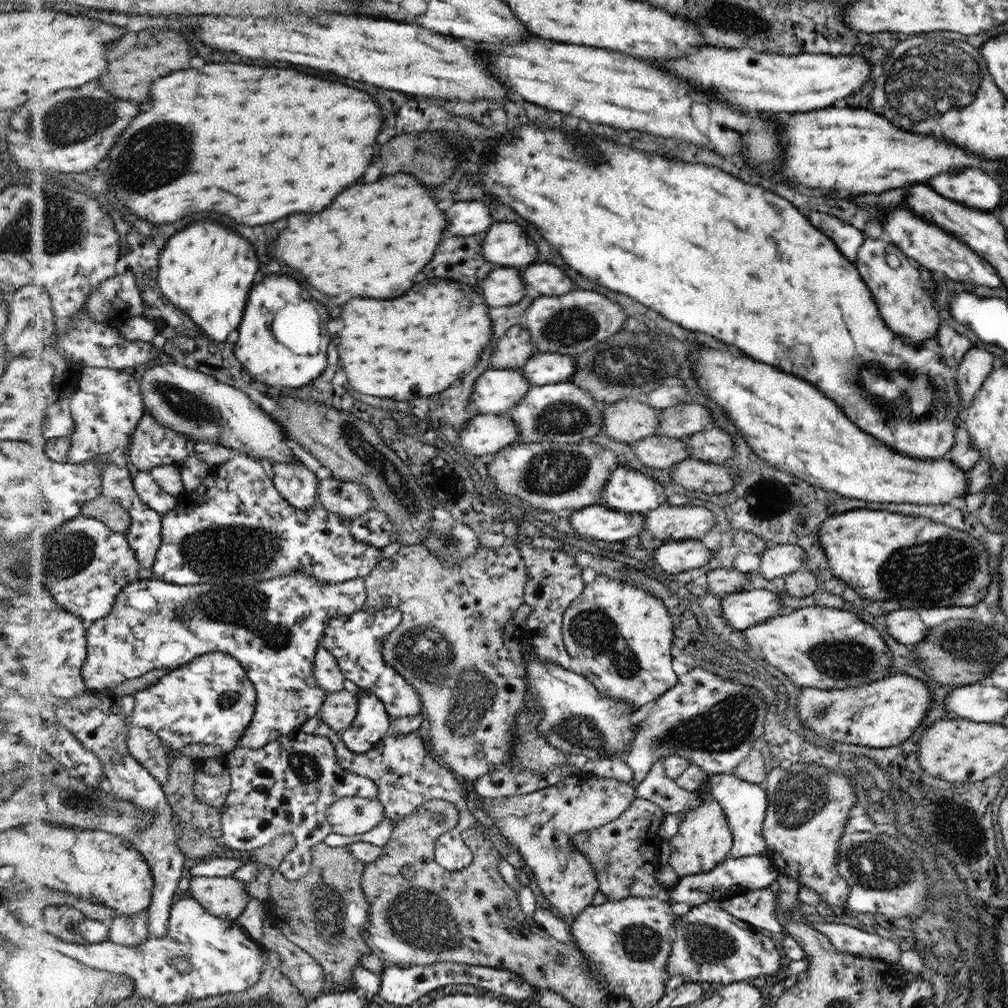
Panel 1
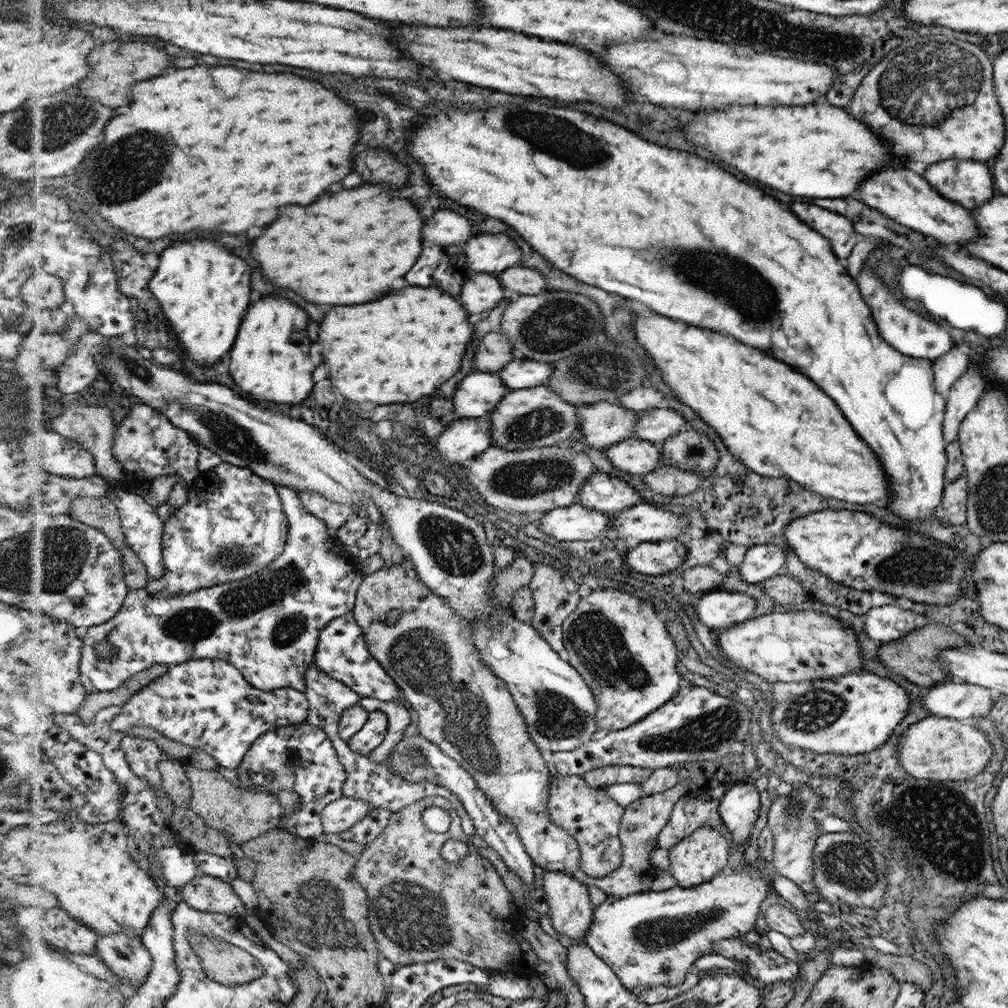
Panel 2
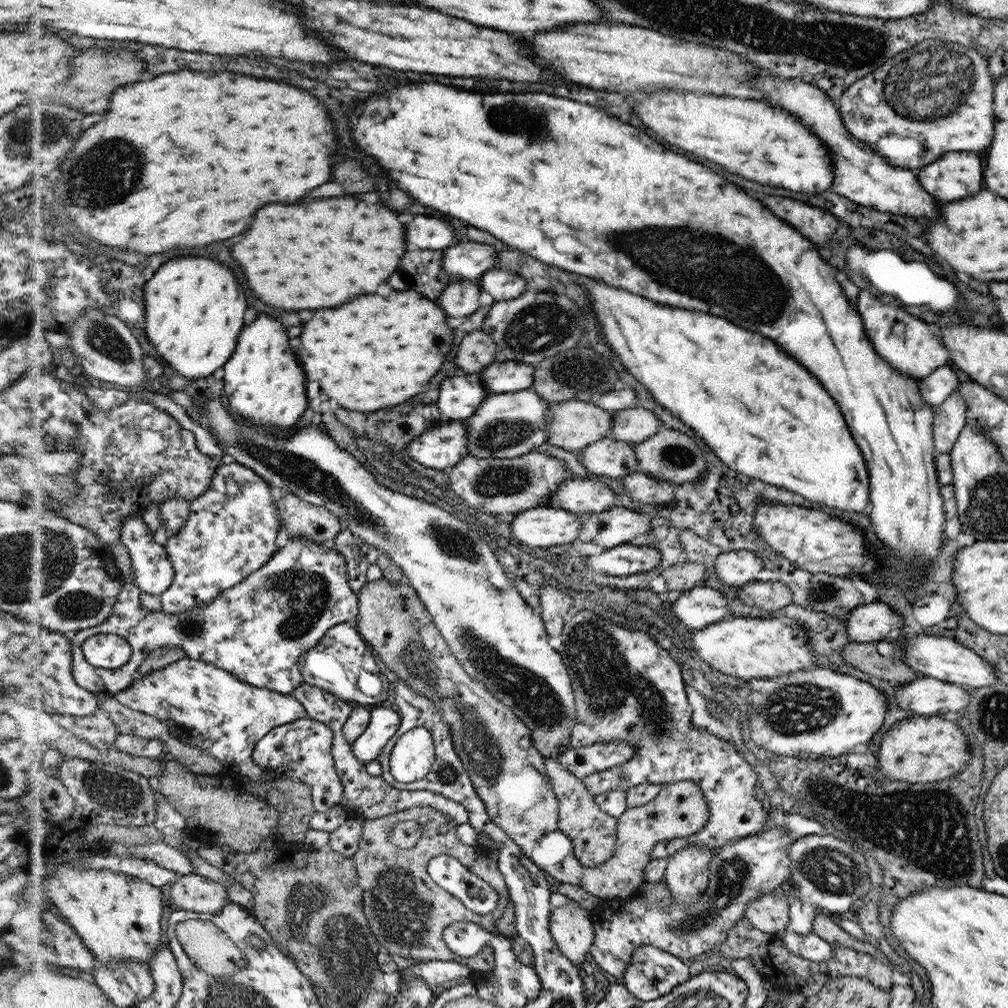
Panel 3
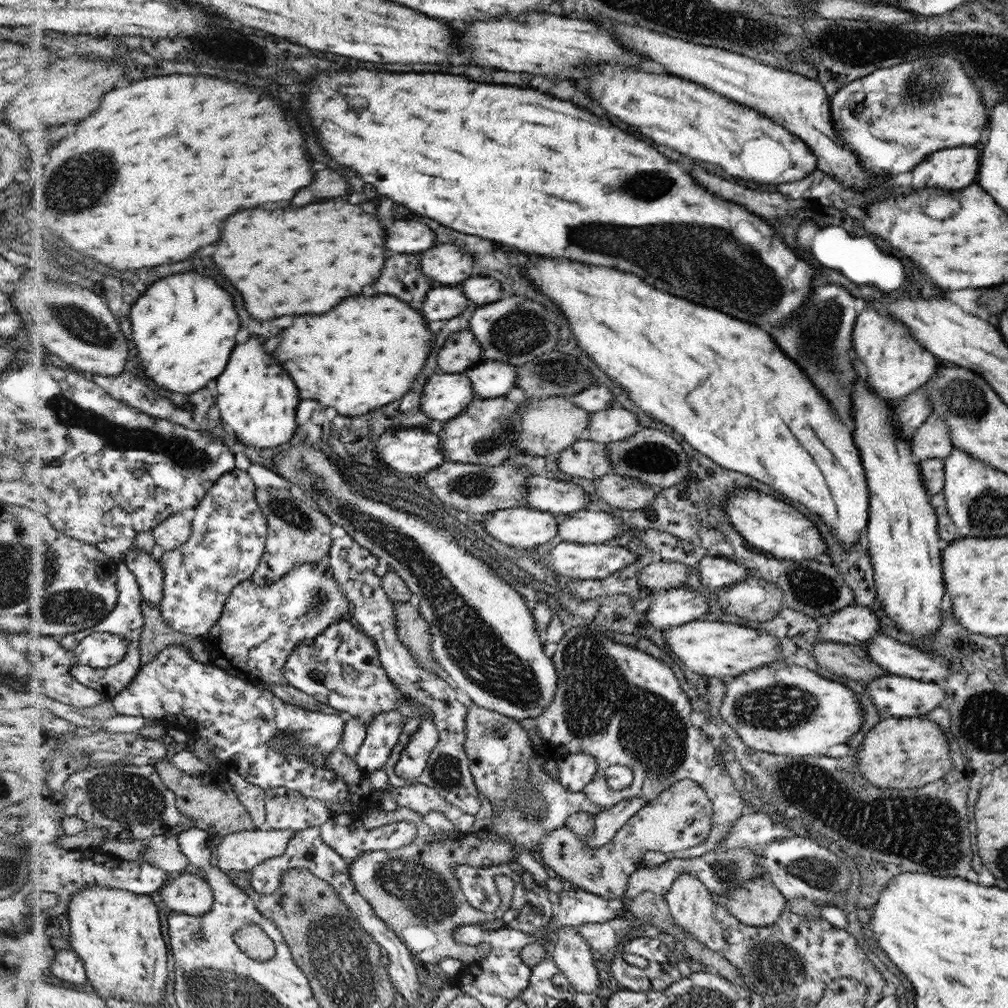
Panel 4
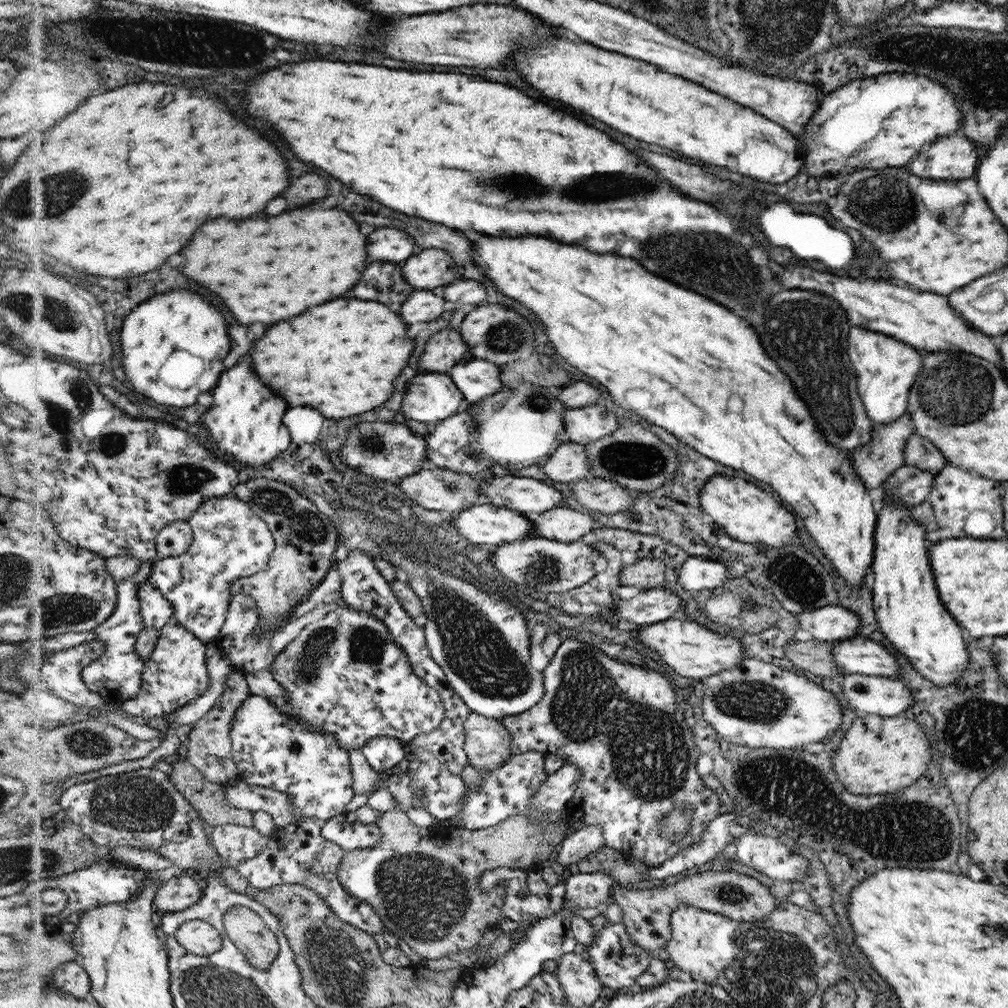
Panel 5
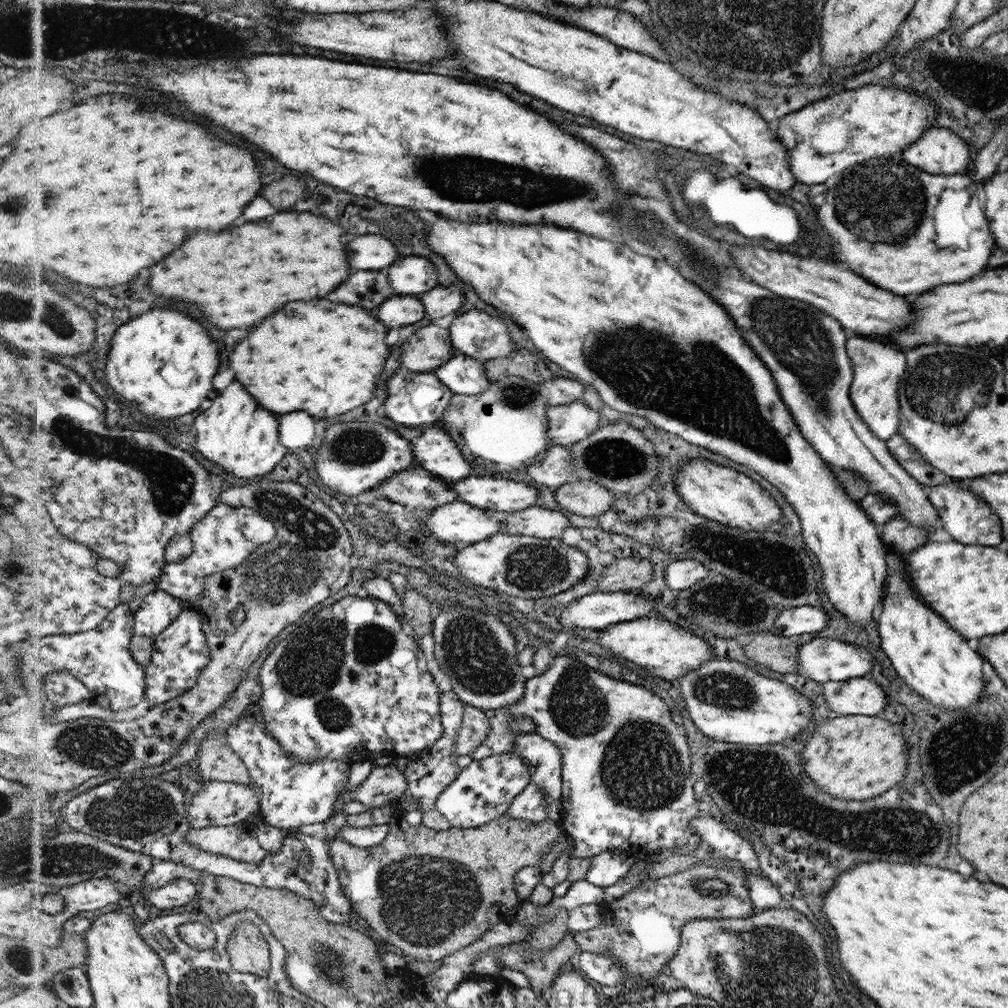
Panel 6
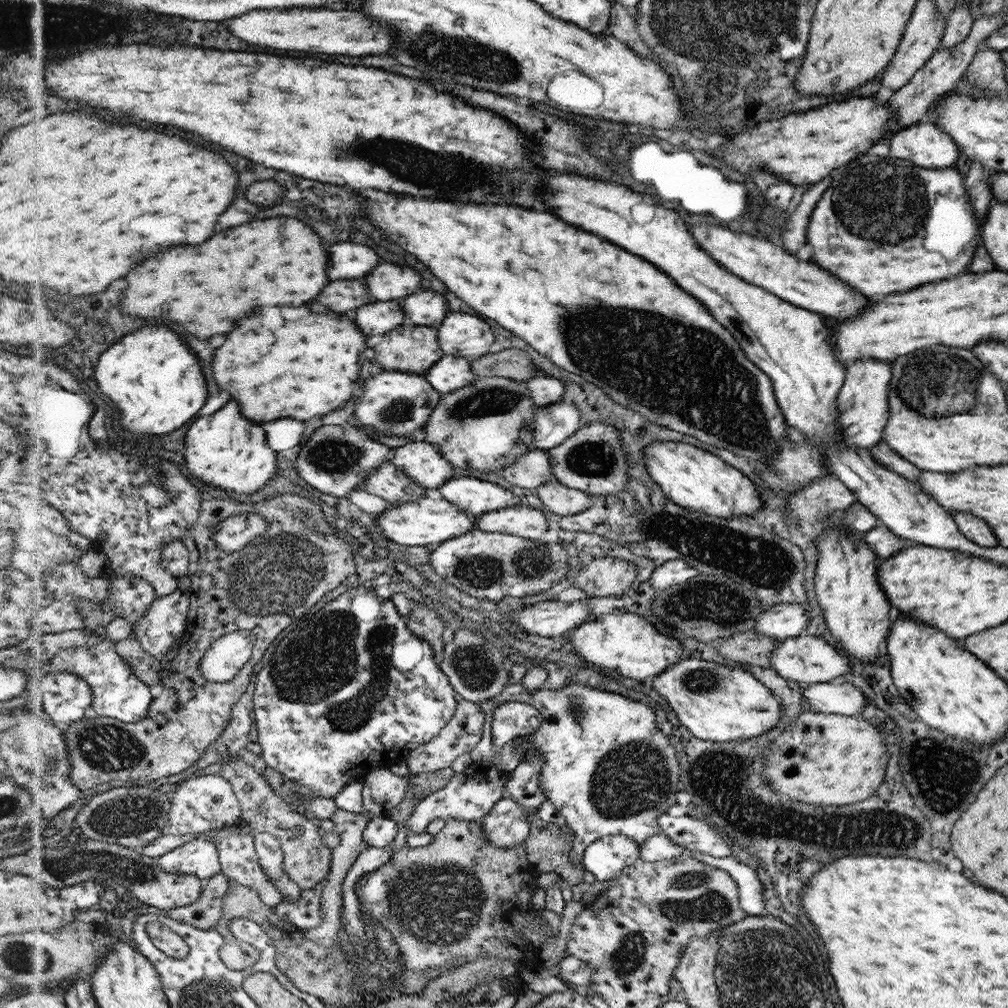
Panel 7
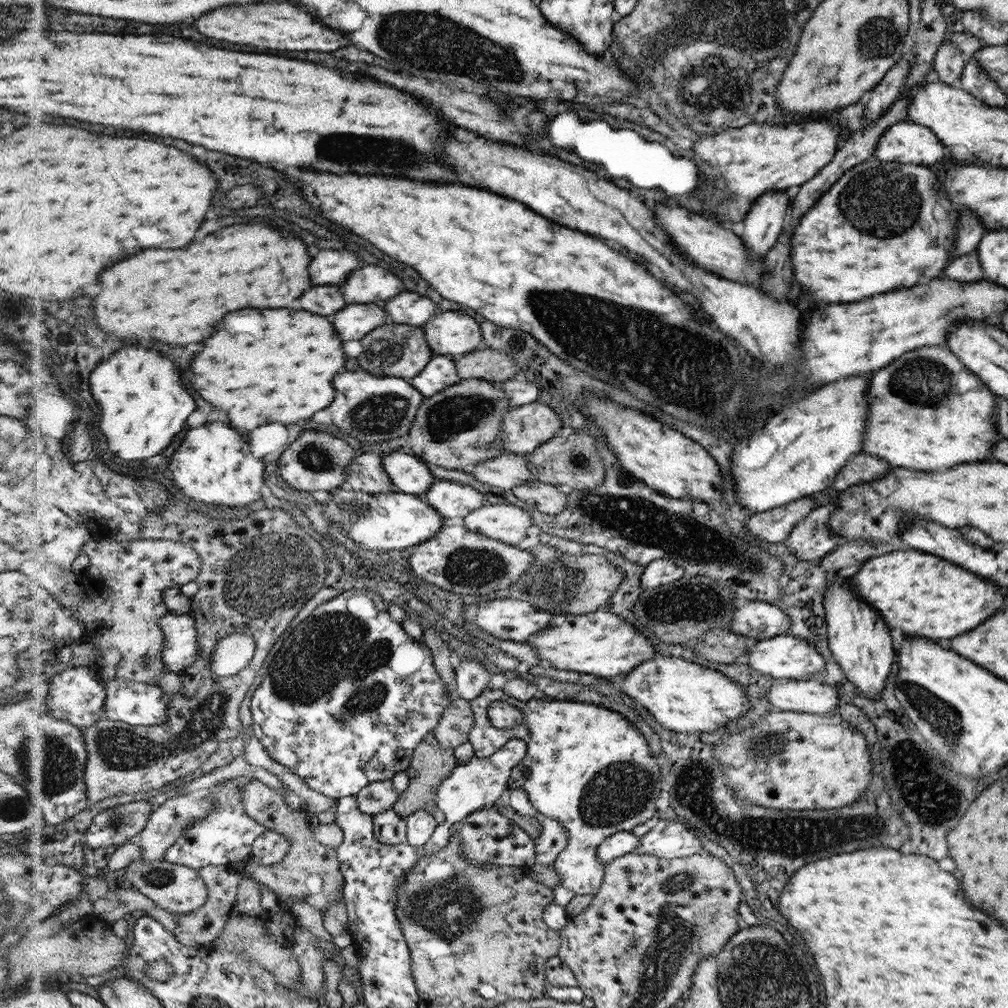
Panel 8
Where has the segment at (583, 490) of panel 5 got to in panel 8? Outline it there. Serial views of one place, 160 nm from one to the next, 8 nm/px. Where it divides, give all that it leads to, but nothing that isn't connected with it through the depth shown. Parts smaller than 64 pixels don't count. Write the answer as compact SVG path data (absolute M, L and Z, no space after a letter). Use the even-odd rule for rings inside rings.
M535 480L514 487L512 494L540 512L549 515L560 515L569 503L568 495L558 490L556 486Z

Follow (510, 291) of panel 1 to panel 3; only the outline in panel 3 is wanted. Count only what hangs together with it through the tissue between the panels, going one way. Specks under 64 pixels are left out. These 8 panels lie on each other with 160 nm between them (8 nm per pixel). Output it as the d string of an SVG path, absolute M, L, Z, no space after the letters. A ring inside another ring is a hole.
M452 281L443 288L438 302L444 310L448 310L450 318L470 316L481 307L482 292L479 281Z

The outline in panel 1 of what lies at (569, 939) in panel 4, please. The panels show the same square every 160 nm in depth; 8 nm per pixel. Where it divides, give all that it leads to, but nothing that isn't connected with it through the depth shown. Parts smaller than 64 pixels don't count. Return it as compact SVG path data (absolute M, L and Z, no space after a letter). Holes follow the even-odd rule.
M576 771L575 774L570 774L560 782L542 790L521 797L515 794L512 797L496 799L479 797L478 804L495 822L499 833L508 840L508 844L518 846L519 854L532 870L538 888L545 894L550 906L554 906L560 912L560 917L570 922L592 905L592 898L598 892L600 885L591 860L572 845L574 842L571 842L571 839L578 834L591 832L615 821L622 813L627 812L635 799L631 783L613 778L598 778L590 773Z

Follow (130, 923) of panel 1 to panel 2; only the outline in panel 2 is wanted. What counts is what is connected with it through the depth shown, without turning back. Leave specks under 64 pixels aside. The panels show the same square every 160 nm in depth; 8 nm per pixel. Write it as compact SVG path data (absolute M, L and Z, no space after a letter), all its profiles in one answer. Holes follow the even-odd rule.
M112 934L101 936L98 951L108 968L126 982L143 985L149 980L154 967L154 956L143 938Z

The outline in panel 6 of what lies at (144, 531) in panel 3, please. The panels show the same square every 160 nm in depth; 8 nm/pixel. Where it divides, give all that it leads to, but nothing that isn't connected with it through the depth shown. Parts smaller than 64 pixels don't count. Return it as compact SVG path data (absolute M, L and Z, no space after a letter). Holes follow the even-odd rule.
M157 588L145 598L141 609L136 612L137 621L135 634L152 637L157 640L165 630L172 626L172 623L184 612L188 610L188 605L180 598L168 593L168 590Z

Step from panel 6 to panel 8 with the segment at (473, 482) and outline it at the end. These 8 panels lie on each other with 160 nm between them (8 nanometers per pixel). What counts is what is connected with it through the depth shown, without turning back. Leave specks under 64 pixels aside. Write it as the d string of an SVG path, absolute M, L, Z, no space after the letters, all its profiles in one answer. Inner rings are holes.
M436 480L422 498L430 503L446 522L451 523L461 523L468 513L487 504L484 494L474 490L472 486L446 480Z

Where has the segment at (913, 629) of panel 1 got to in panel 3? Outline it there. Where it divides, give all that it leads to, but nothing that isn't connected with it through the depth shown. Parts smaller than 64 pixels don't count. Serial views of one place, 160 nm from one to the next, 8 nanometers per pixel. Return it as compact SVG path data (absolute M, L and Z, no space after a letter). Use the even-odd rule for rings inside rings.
M879 600L857 606L844 619L850 642L861 643L877 643L893 636L904 620L896 610Z

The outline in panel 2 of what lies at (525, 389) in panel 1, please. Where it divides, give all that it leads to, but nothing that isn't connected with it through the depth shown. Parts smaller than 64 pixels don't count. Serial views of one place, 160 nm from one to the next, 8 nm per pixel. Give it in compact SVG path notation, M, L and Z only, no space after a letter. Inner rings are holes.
M476 371L466 376L453 396L454 411L449 418L487 416L510 391L503 378L495 373Z

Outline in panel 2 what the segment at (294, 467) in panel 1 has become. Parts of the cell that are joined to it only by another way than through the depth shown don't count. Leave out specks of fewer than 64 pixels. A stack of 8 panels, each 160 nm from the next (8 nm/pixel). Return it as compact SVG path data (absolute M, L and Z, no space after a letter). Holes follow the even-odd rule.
M279 486L280 498L283 503L283 510L287 516L288 521L288 535L285 549L281 557L273 562L267 569L260 571L257 574L250 577L240 577L239 579L232 579L226 584L219 584L212 588L205 588L192 592L192 594L178 594L178 596L172 596L170 592L164 592L164 594L148 594L143 589L136 589L130 592L123 610L120 611L110 622L105 622L103 625L94 626L89 628L86 636L83 638L85 645L83 648L83 662L81 665L82 680L84 686L87 687L90 693L106 692L118 690L121 686L124 686L132 677L144 672L156 666L157 664L178 665L184 662L204 659L224 659L233 662L243 673L247 676L248 680L254 685L259 687L260 690L278 690L278 688L295 688L300 692L307 690L306 672L315 660L315 654L319 646L319 634L330 624L331 620L342 617L343 614L350 613L355 609L355 599L358 597L359 586L362 584L364 576L359 571L359 568L354 564L349 564L342 553L333 552L331 550L331 540L329 530L324 525L322 520L314 518L303 507L303 504L298 498L297 490L294 488L288 488L286 486ZM99 642L111 642L115 646L115 657L111 659L105 659L98 651L97 644Z

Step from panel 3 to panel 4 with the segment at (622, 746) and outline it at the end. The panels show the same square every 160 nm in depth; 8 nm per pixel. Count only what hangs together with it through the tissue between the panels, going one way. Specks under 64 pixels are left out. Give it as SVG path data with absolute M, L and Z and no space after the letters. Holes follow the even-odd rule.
M570 753L558 762L559 780L569 791L580 792L599 770L597 758L591 754Z

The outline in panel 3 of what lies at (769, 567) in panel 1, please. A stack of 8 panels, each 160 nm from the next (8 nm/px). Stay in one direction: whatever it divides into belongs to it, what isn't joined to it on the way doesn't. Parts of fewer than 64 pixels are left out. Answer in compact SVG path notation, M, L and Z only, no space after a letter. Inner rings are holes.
M742 549L720 554L713 569L724 584L744 586L756 582L763 568L765 564L758 553Z

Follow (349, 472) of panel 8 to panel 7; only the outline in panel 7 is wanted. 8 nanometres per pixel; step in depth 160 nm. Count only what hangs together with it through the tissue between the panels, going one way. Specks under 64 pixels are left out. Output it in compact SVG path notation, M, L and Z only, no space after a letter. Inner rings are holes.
M390 462L372 471L357 489L378 496L392 505L414 502L427 496L423 486L412 482L408 475Z

